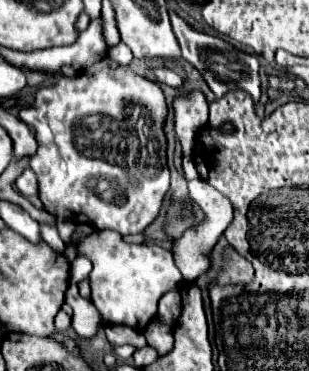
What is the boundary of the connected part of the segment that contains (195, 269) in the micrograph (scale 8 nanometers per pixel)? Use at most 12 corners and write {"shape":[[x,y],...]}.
{"shape":[[188,181],[206,213],[174,245],[186,281],[206,273],[208,251],[232,223],[234,209],[218,189]]}

